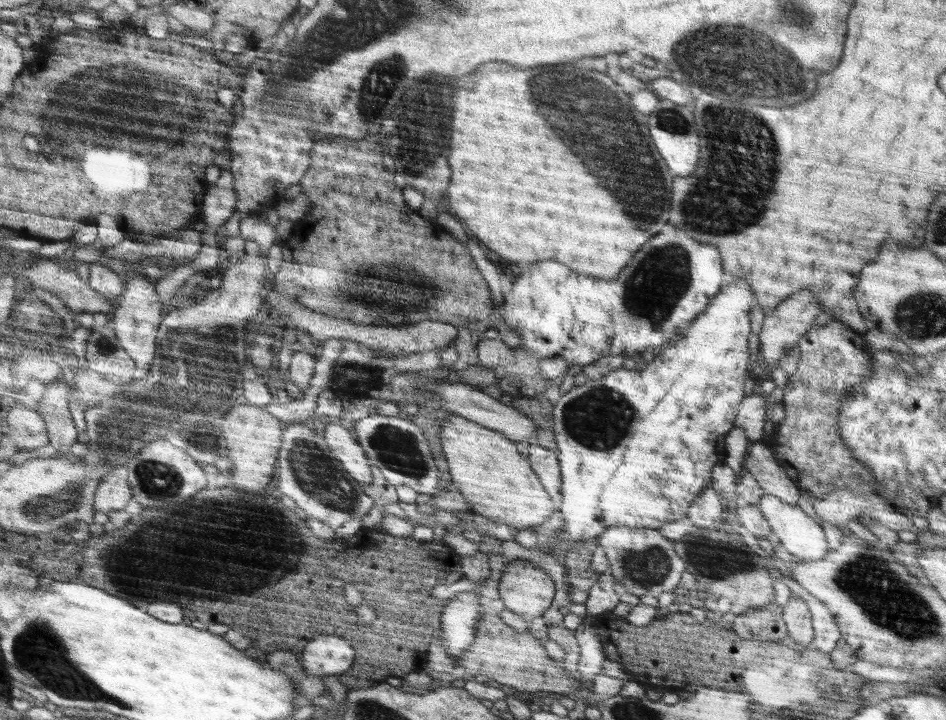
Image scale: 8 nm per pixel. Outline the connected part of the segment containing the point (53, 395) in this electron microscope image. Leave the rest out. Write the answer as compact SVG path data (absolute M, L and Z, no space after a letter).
M61 376L60 380L53 382L52 384L48 384L41 399L40 399L40 408L38 408L38 412L40 416L44 419L46 430L48 433L49 444L51 444L54 448L56 448L64 457L68 452L68 448L76 442L76 428L74 428L74 424L72 424L70 412L69 412L69 390L70 386L64 381L64 377Z

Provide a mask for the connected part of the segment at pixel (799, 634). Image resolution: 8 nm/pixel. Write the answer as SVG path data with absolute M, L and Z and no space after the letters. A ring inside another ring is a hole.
M791 594L788 601L782 606L782 610L788 636L804 648L808 648L814 638L814 631L807 602L802 597Z

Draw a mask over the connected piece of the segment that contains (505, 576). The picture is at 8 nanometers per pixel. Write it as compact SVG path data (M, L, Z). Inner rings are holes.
M510 561L502 568L498 592L506 610L530 621L550 608L554 598L552 578L532 563Z

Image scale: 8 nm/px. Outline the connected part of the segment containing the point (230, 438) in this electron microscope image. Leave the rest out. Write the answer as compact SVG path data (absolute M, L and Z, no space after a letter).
M244 400L244 404L236 405L222 420L222 434L228 442L228 450L232 456L232 462L236 464L234 476L238 480L242 478L244 490L262 490L272 480L272 470L276 466L276 454L281 450L280 432L282 424L280 420L268 413L266 408L255 407Z

